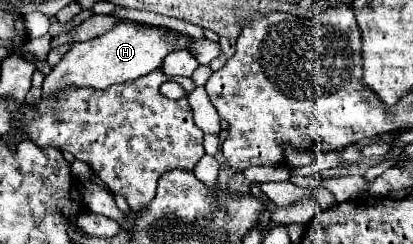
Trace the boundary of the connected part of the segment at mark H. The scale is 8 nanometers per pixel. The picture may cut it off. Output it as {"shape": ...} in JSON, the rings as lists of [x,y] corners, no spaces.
{"shape":[[[116,25],[110,33],[100,35],[92,41],[84,43],[74,43],[70,51],[62,57],[62,61],[52,67],[52,71],[44,77],[42,83],[42,97],[50,99],[52,95],[60,93],[62,89],[70,87],[92,87],[92,89],[108,89],[110,85],[124,83],[124,81],[134,81],[156,67],[162,65],[164,57],[174,51],[174,49],[184,49],[188,45],[188,39],[180,39],[176,45],[170,45],[162,39],[160,29],[136,29],[132,25]]]}

